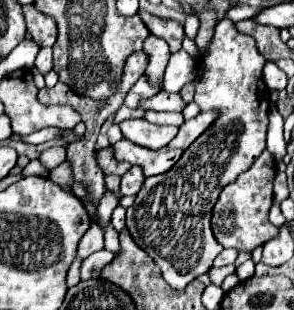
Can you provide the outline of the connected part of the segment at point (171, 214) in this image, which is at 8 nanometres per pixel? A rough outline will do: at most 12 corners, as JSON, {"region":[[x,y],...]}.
{"region":[[222,18],[194,102],[222,108],[126,226],[176,290],[222,246],[212,206],[266,148],[266,58]]}

